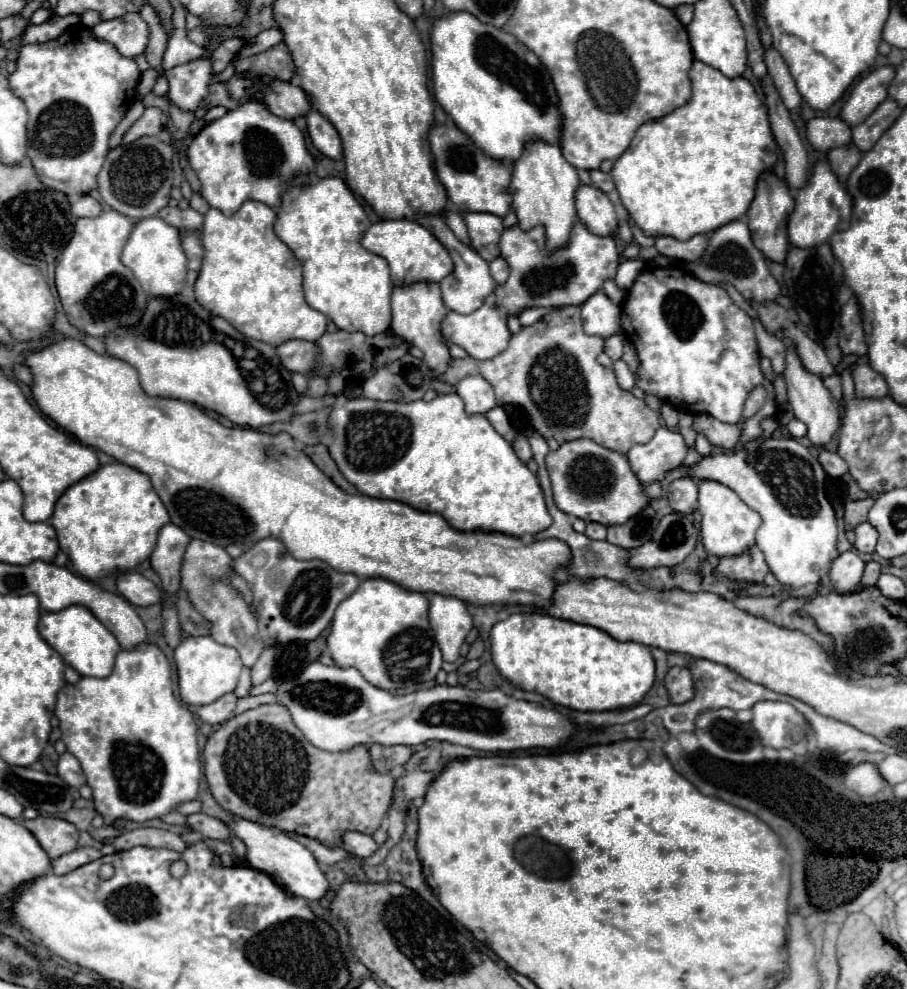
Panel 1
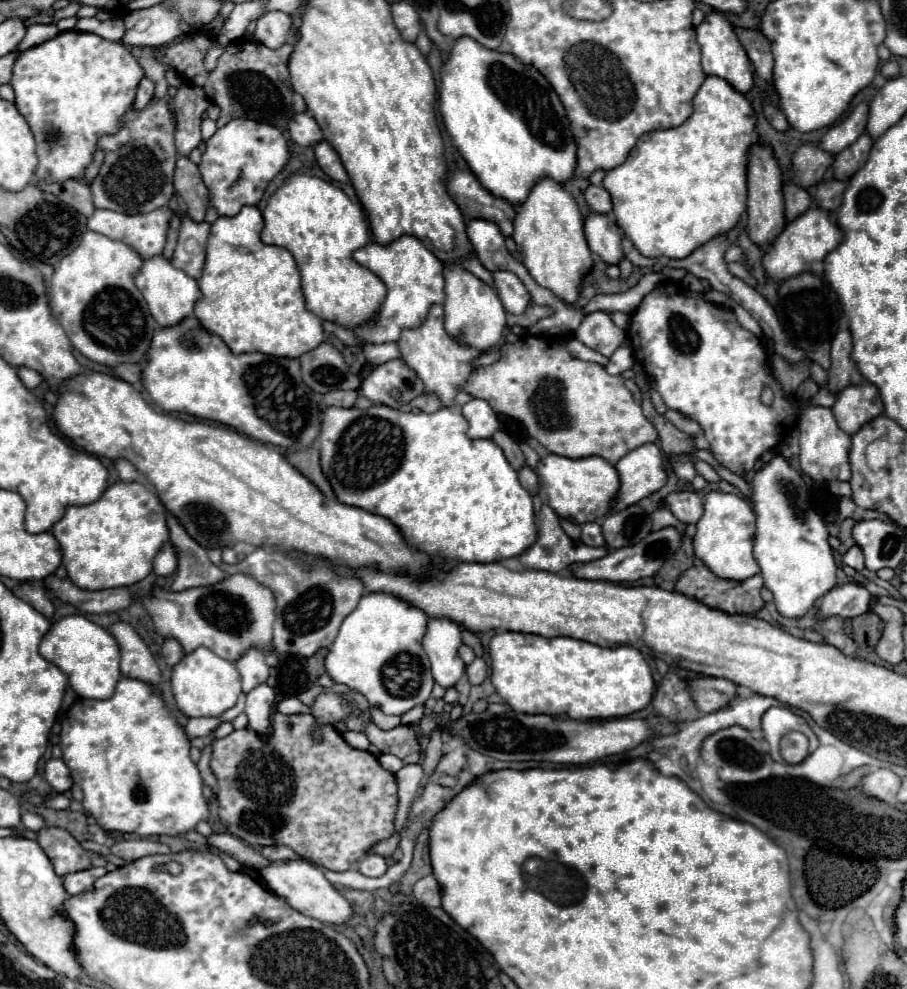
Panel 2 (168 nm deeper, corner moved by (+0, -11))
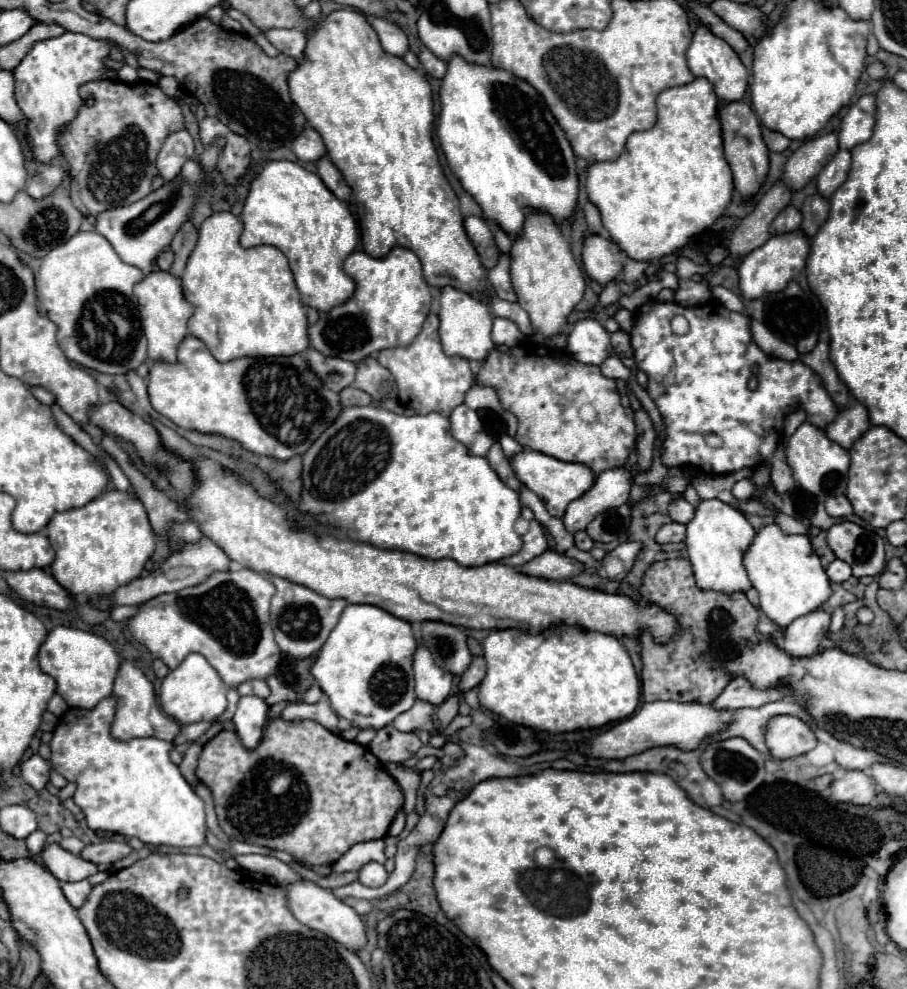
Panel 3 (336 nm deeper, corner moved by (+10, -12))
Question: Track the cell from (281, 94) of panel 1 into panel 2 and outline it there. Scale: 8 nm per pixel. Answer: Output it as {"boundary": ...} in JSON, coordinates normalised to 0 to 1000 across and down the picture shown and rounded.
{"boundary":[[[337,112],[326,114],[326,118],[322,118],[322,122],[318,124],[318,134],[324,145],[335,147],[335,149],[344,149],[351,143],[355,143],[355,132],[353,132],[351,124]]]}

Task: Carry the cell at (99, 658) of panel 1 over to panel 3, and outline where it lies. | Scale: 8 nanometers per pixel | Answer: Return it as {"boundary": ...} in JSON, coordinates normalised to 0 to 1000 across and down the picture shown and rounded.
{"boundary":[[[60,635],[42,659],[46,679],[62,688],[62,700],[77,716],[101,718],[110,708],[123,704],[123,694],[132,675],[132,663],[112,643],[90,639],[84,635]]]}

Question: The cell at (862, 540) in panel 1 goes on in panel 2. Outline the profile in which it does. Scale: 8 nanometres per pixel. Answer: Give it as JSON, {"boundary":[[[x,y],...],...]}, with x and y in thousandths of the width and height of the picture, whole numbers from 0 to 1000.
{"boundary":[[[946,551],[937,553],[935,559],[928,563],[928,569],[931,571],[937,571],[944,577],[950,577],[953,575],[953,559],[950,559],[950,555]]]}

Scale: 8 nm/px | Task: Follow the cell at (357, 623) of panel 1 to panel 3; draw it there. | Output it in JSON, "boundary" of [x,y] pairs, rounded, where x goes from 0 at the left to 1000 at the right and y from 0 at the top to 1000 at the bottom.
{"boundary":[[[384,611],[375,629],[351,659],[342,679],[362,704],[370,724],[388,726],[388,734],[397,738],[417,738],[428,734],[439,722],[448,720],[459,710],[454,679],[456,657],[459,647],[448,627],[408,611]]]}

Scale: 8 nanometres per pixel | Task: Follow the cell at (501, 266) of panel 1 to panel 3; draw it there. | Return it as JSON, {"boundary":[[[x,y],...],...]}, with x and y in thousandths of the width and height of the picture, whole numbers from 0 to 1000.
{"boundary":[[[553,257],[549,267],[542,273],[538,273],[538,285],[542,287],[547,299],[551,299],[553,303],[569,305],[569,297],[562,285],[562,259],[560,257]]]}

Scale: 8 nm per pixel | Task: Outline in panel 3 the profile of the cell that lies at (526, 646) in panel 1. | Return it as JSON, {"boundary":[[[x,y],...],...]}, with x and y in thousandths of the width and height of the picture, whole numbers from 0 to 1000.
{"boundary":[[[611,631],[595,641],[558,635],[542,637],[531,653],[538,679],[527,696],[529,714],[571,734],[582,734],[606,742],[664,736],[692,726],[706,712],[703,681],[688,651],[684,651],[684,647],[675,641],[650,639],[626,631]]]}

